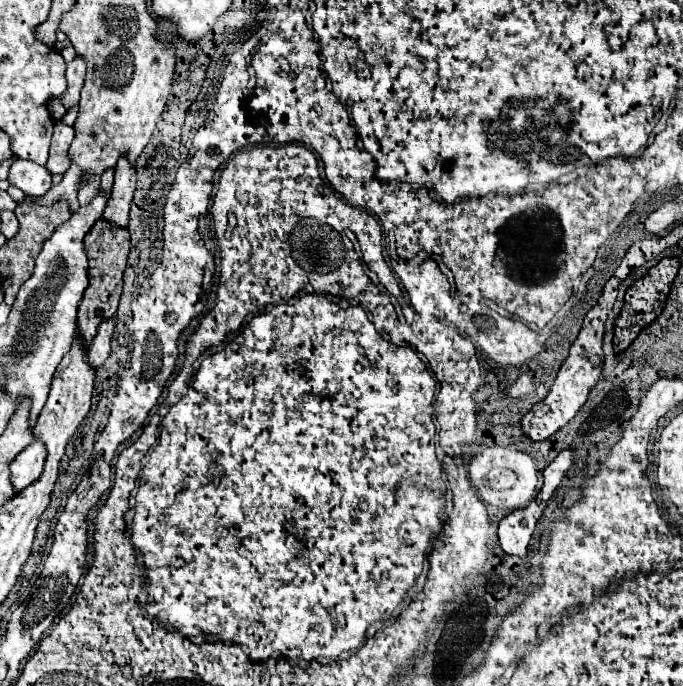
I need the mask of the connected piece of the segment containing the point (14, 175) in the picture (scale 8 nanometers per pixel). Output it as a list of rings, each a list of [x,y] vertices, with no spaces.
[[[20,158],[10,166],[8,182],[28,196],[42,196],[52,186],[50,172],[44,166]]]

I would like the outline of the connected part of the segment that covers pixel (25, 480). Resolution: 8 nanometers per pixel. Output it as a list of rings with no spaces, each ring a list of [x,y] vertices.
[[[42,442],[30,444],[30,448],[24,448],[14,462],[10,464],[10,480],[14,490],[22,490],[30,486],[34,480],[40,478],[42,468],[44,468],[44,458],[46,458],[46,448]]]

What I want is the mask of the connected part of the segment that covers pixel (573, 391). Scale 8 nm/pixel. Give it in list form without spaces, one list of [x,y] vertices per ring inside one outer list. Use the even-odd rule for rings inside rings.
[[[636,242],[632,248],[638,248],[638,250],[628,250],[624,260],[620,262],[620,266],[616,268],[614,276],[606,282],[604,286],[604,292],[598,300],[598,304],[586,314],[584,318],[584,324],[582,324],[582,330],[578,334],[578,338],[572,342],[570,346],[570,354],[568,358],[564,360],[558,376],[556,376],[556,382],[552,386],[552,390],[548,392],[548,396],[538,402],[530,414],[526,414],[522,418],[522,430],[526,436],[530,436],[530,440],[546,440],[548,436],[552,436],[554,432],[558,432],[568,420],[572,420],[576,416],[576,412],[582,408],[582,404],[586,402],[590,390],[596,386],[600,374],[602,374],[602,364],[604,364],[604,352],[602,352],[602,336],[604,336],[604,320],[608,318],[608,312],[612,310],[614,302],[616,302],[616,294],[618,294],[618,286],[622,280],[628,278],[630,270],[632,270],[632,264],[644,264],[646,262],[646,254],[642,252],[642,242]]]

